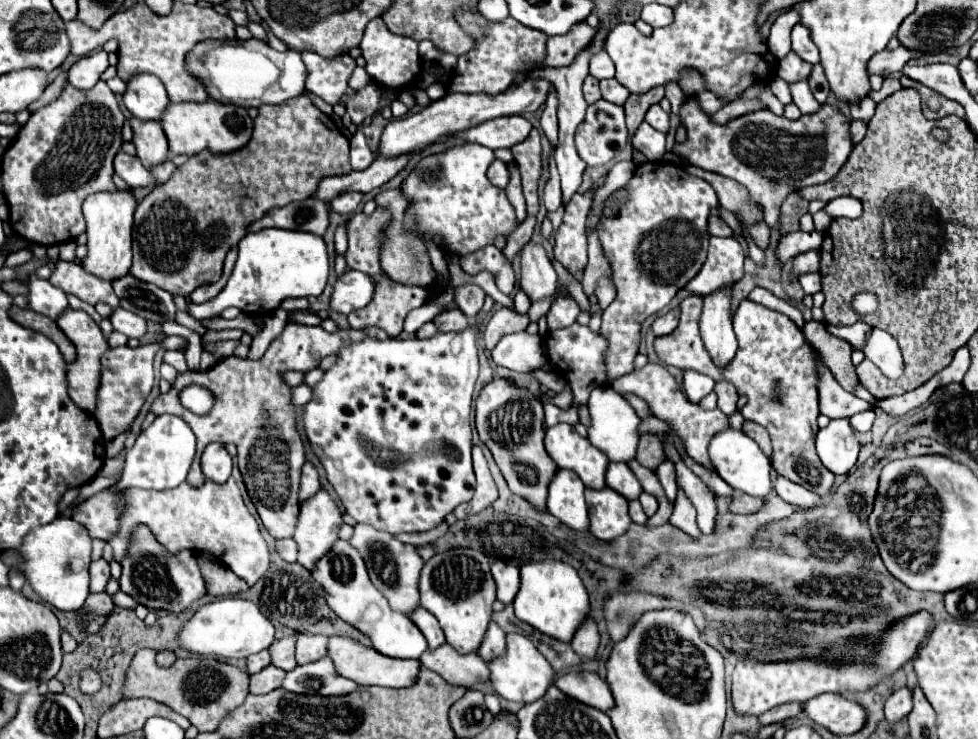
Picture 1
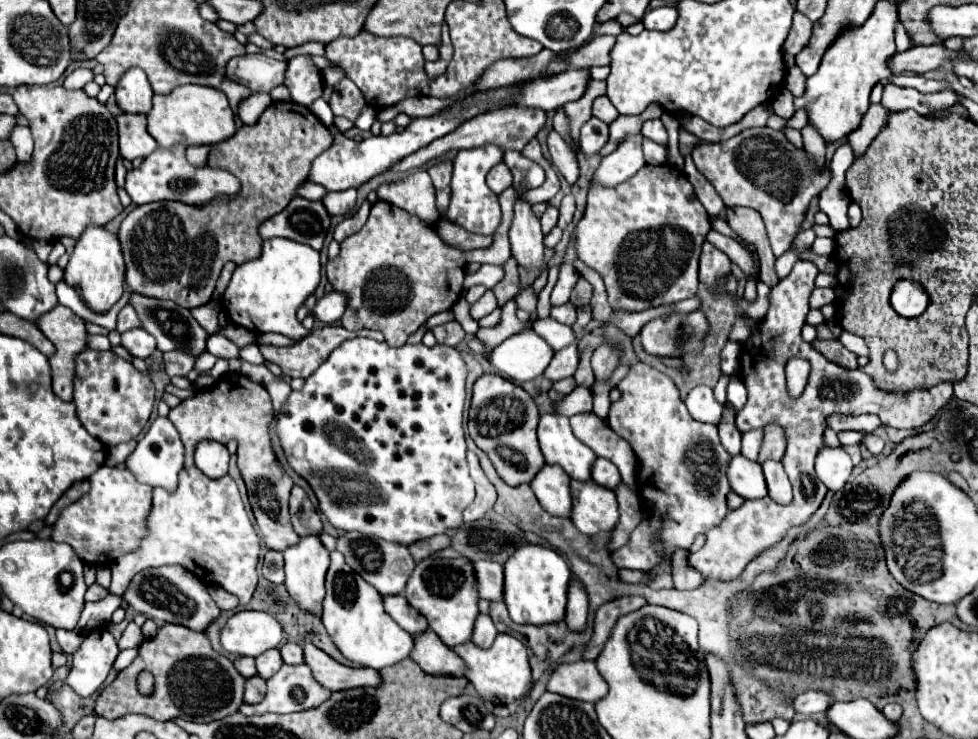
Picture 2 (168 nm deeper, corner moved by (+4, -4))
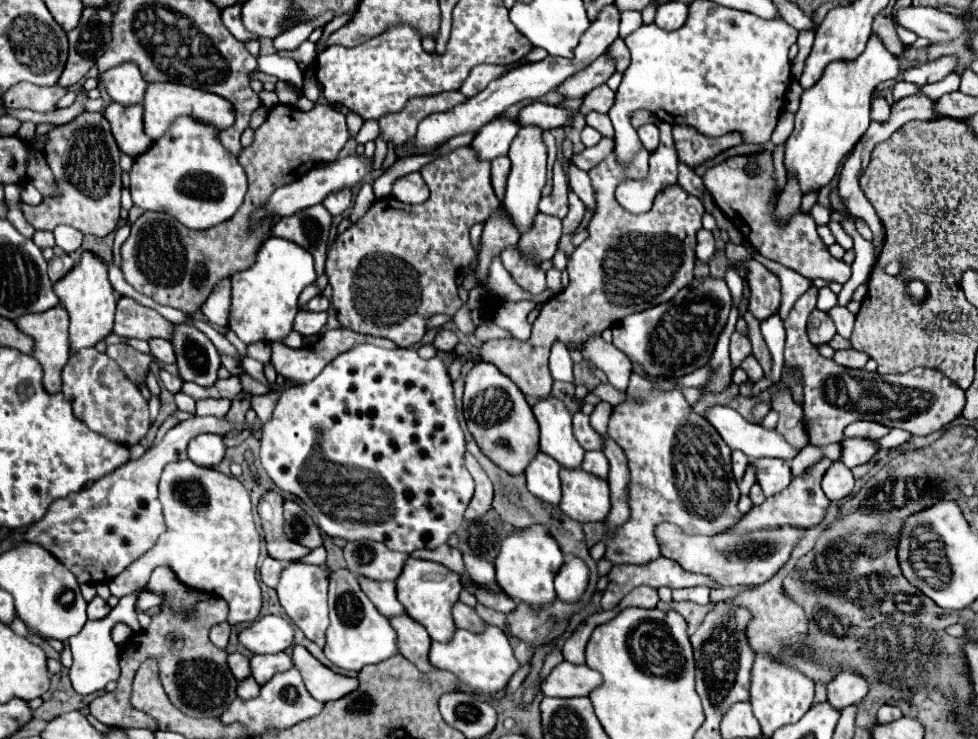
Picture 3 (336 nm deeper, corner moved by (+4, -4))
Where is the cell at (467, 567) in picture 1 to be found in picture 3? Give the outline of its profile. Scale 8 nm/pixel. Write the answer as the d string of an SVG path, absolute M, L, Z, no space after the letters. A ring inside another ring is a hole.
M408 558L400 578L396 580L396 592L408 616L420 622L428 630L434 642L448 642L448 638L452 638L452 634L456 632L456 624L452 618L452 606L454 602L458 602L458 596L462 592L462 582L456 572L448 570L446 566L440 566L438 562Z

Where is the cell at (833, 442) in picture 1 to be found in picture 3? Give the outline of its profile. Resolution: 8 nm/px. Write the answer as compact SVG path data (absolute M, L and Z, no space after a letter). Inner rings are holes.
M838 460L826 470L822 478L822 490L830 500L842 500L854 490L854 476L848 466L840 464Z

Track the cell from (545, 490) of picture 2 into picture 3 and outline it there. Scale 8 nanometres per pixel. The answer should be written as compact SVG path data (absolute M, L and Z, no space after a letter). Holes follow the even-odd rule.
M538 452L524 472L528 480L528 490L540 500L558 506L562 498L562 484L558 472L560 466L556 466L556 460L548 458L548 454L544 452Z

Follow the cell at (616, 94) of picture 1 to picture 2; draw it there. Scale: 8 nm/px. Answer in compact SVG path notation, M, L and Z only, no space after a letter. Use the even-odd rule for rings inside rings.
M604 96L604 98L596 98L596 102L592 106L592 116L606 124L612 124L618 114L616 114L616 108L608 102L608 96Z

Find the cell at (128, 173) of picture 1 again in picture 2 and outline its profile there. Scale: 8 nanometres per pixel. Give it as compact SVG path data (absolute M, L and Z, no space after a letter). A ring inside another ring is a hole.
M176 144L172 148L156 148L140 168L126 174L126 192L134 204L150 204L160 200L174 200L188 206L208 206L216 198L234 198L240 192L240 180L228 170L202 164L192 166L186 160L186 146Z

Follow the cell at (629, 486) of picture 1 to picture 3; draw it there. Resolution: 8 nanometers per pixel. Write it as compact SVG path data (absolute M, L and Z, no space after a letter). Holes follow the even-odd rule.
M586 452L582 468L598 478L608 478L608 472L610 472L610 464L602 452Z

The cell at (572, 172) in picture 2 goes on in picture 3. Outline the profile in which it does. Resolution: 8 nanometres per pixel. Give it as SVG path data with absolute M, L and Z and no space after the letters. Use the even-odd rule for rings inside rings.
M568 162L568 184L570 184L570 190L572 190L590 210L594 210L596 200L594 200L594 192L592 192L592 184L590 184L588 172L584 172L584 170L580 170L578 166L574 166L572 162Z

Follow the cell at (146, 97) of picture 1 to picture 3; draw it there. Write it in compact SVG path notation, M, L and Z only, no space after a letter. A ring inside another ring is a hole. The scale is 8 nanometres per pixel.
M132 62L120 64L114 70L108 70L106 74L102 74L100 80L114 102L122 106L142 104L148 84L144 82L136 64Z

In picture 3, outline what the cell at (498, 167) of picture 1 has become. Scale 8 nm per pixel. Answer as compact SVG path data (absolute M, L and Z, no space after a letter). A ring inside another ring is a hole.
M508 156L494 158L492 160L492 188L494 188L496 196L498 196L498 200L504 198L508 174L510 174L510 160L508 160Z

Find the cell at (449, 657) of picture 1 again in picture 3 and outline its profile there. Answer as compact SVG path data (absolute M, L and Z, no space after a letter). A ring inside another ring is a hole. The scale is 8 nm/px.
M410 616L390 618L390 624L398 634L398 650L404 658L408 658L418 670L424 670L424 672L438 670L428 662L428 650L432 646L432 640L424 630L424 626L414 622Z

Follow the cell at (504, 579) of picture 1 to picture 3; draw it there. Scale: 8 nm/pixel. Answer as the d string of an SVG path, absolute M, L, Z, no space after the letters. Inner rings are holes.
M464 554L464 564L466 564L466 568L476 584L490 584L496 580L496 570L494 570L492 562Z

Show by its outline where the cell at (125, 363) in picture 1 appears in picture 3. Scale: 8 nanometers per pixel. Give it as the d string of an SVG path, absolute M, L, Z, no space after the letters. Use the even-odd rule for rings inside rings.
M96 348L76 350L76 354L72 354L64 366L62 382L62 394L70 402L74 414L94 432L126 446L138 444L146 436L150 428L148 402L140 388L108 354L102 354Z

